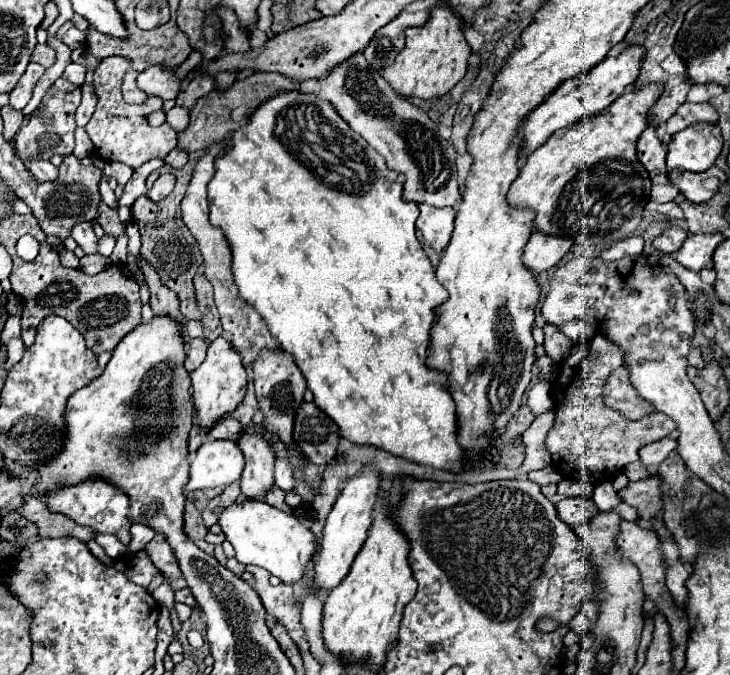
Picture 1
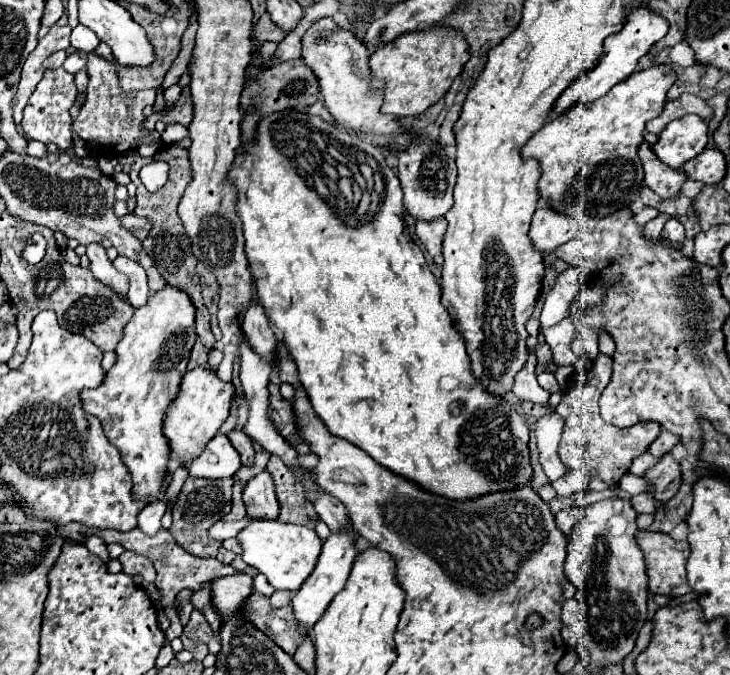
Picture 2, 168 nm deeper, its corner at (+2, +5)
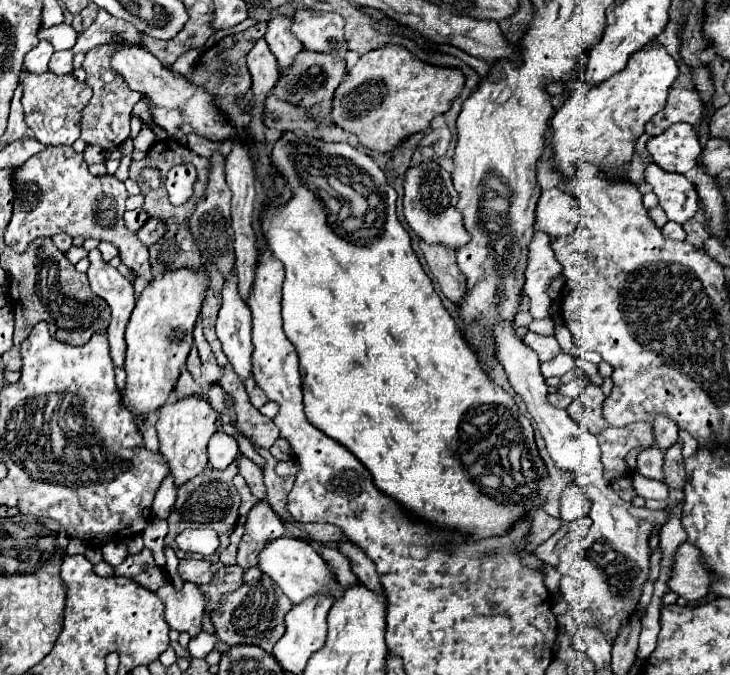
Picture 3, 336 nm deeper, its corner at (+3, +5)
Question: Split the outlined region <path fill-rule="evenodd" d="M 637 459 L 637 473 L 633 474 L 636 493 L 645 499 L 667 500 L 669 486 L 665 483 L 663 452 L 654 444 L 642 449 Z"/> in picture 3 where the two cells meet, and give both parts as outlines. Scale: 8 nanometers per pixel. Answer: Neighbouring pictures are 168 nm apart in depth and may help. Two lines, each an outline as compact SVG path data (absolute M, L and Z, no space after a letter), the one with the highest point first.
M655 446L642 449L637 457L637 473L659 482L665 482L663 452Z
M638 473L633 474L633 483L636 493L645 499L664 501L668 498L669 486L665 482L659 482Z

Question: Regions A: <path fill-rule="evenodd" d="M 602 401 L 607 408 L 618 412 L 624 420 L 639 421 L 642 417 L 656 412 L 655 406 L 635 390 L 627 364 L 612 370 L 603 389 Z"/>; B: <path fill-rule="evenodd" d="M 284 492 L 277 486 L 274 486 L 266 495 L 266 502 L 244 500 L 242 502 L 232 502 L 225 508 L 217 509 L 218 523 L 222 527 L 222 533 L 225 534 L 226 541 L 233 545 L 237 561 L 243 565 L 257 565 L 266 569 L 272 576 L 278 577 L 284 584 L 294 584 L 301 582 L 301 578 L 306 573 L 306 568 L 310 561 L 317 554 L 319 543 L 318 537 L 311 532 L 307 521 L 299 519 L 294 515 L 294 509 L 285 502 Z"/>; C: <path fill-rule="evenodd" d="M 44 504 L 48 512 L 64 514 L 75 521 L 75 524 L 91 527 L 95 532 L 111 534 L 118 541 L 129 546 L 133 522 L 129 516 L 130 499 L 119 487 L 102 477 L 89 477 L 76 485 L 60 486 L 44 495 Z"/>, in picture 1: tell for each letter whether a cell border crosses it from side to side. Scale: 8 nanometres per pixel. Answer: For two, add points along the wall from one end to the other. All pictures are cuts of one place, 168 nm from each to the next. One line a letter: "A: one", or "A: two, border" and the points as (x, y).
A: one
B: two, border (266, 502), (287, 513), (293, 514)
C: one

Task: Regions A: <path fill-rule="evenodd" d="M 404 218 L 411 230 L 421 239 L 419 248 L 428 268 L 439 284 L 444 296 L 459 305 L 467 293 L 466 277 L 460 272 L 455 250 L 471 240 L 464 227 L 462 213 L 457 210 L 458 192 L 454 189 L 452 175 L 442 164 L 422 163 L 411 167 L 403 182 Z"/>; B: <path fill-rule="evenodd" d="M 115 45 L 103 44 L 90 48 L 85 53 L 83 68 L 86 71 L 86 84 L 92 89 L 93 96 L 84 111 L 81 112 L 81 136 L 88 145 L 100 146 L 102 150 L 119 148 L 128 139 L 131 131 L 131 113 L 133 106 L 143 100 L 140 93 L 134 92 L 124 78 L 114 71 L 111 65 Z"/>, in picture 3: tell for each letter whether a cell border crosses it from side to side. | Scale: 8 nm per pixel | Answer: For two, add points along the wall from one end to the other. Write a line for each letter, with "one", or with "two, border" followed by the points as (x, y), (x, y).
A: two, border (421, 241), (442, 244), (454, 251)
B: one

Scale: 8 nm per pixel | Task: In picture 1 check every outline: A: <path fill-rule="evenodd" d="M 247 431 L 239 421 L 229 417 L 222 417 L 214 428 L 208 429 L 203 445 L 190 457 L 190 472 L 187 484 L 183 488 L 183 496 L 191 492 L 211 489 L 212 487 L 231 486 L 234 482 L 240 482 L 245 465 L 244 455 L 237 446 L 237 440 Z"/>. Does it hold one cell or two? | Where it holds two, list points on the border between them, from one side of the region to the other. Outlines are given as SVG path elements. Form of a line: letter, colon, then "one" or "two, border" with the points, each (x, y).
A: two, border (207, 438), (230, 439), (235, 442)

